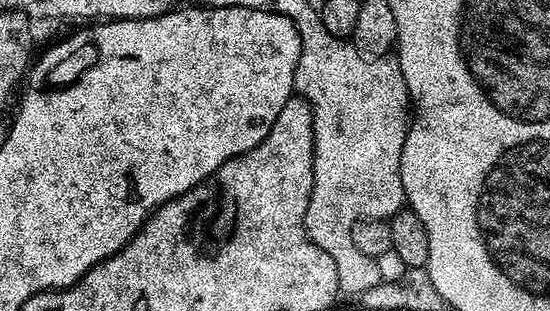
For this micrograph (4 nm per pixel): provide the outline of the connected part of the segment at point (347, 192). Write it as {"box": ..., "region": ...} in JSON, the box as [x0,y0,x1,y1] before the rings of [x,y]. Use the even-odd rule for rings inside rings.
{"box":[295,16,410,294],"region":[[[308,16],[308,32],[300,35],[304,41],[296,67],[295,91],[312,104],[316,146],[312,201],[306,210],[304,225],[309,238],[334,258],[341,293],[359,294],[370,290],[381,279],[375,259],[354,246],[352,228],[360,220],[388,220],[405,207],[400,163],[410,123],[410,97],[399,60],[391,55],[369,58],[358,54],[356,47],[347,39],[339,40],[331,27],[324,32],[326,28],[320,28],[324,16],[319,20],[317,17]]]}

